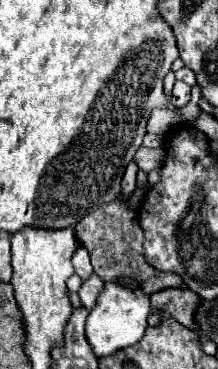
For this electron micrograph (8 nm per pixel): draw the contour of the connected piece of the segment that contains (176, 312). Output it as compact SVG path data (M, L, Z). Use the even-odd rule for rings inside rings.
M184 288L184 290L160 290L156 294L150 296L152 306L168 316L172 316L174 320L178 320L180 324L184 324L186 328L196 330L196 324L192 322L192 314L198 306L198 296Z

